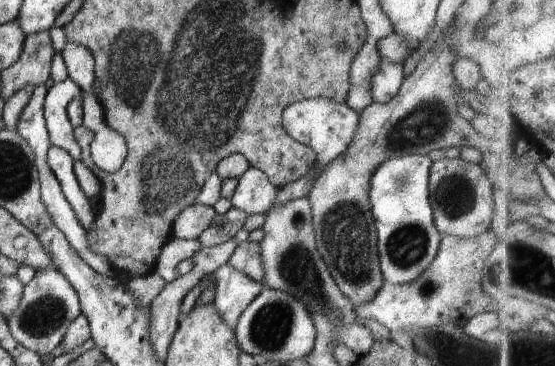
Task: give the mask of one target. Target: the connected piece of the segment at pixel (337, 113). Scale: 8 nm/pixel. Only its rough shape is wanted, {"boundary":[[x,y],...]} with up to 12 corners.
{"boundary":[[329,98],[282,113],[284,130],[316,154],[318,172],[354,138],[360,115]]}

